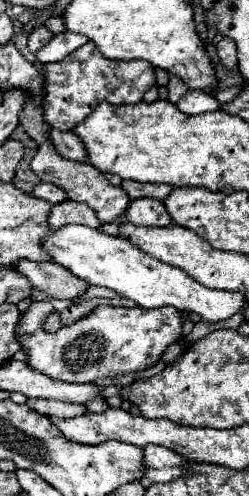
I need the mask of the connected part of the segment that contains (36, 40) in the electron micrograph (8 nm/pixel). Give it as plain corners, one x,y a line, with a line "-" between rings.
36,27
28,35
28,49
32,53
38,53
46,43
50,43
50,39
54,39
54,33
50,33
46,27

